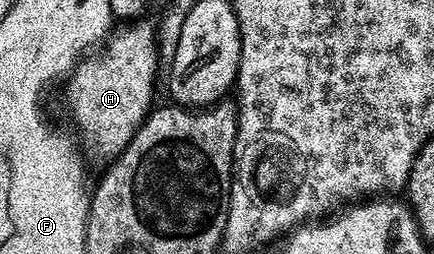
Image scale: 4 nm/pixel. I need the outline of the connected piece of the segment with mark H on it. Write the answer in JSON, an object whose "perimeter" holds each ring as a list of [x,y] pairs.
{"perimeter":[[[141,17],[126,22],[121,28],[118,26],[104,40],[103,46],[86,55],[64,80],[69,115],[81,130],[83,143],[85,138],[84,146],[89,146],[97,155],[120,155],[154,110],[153,94],[157,91],[159,66],[158,28],[147,20]]]}

